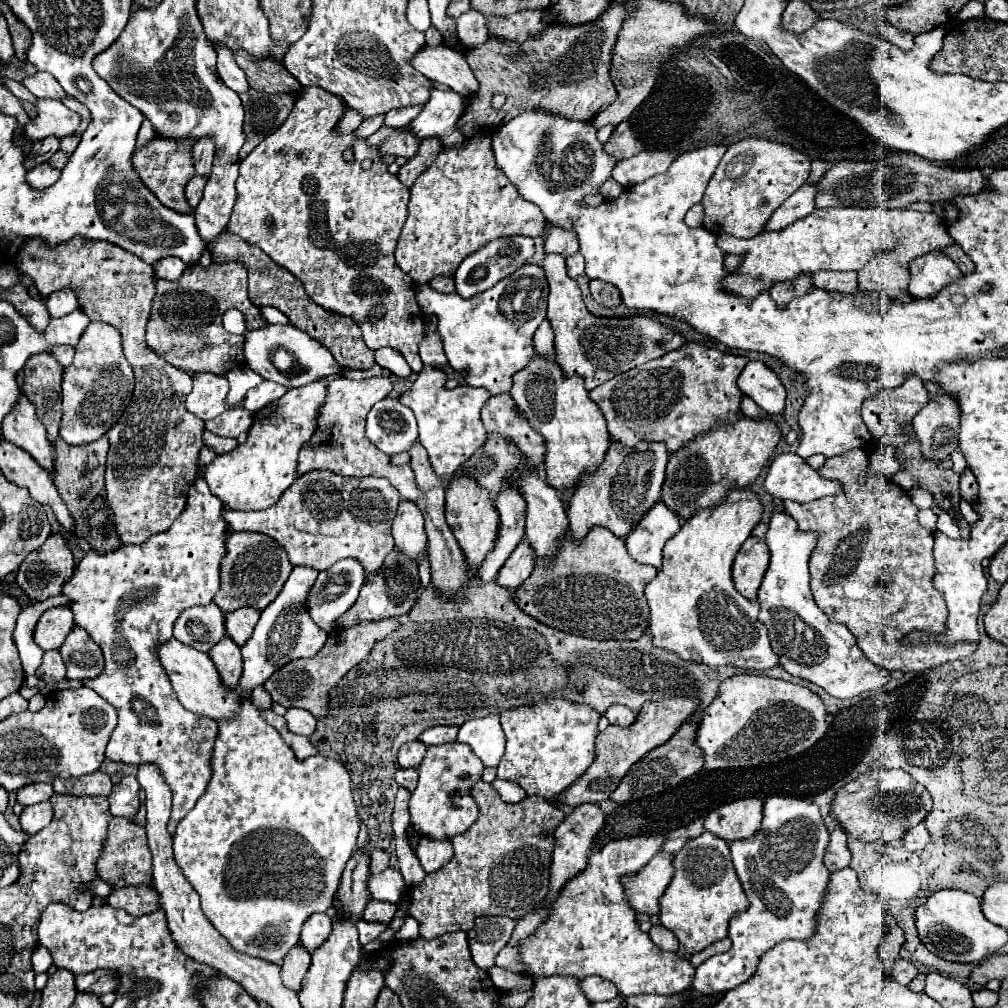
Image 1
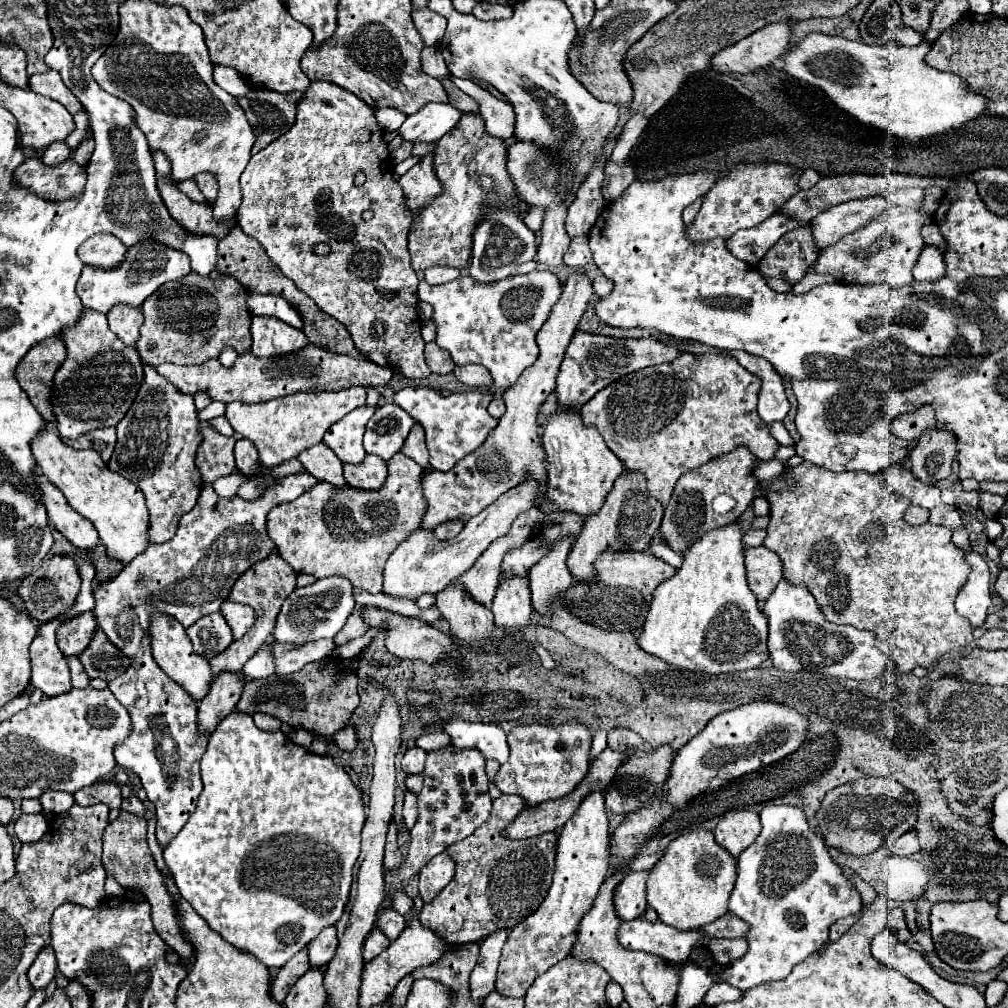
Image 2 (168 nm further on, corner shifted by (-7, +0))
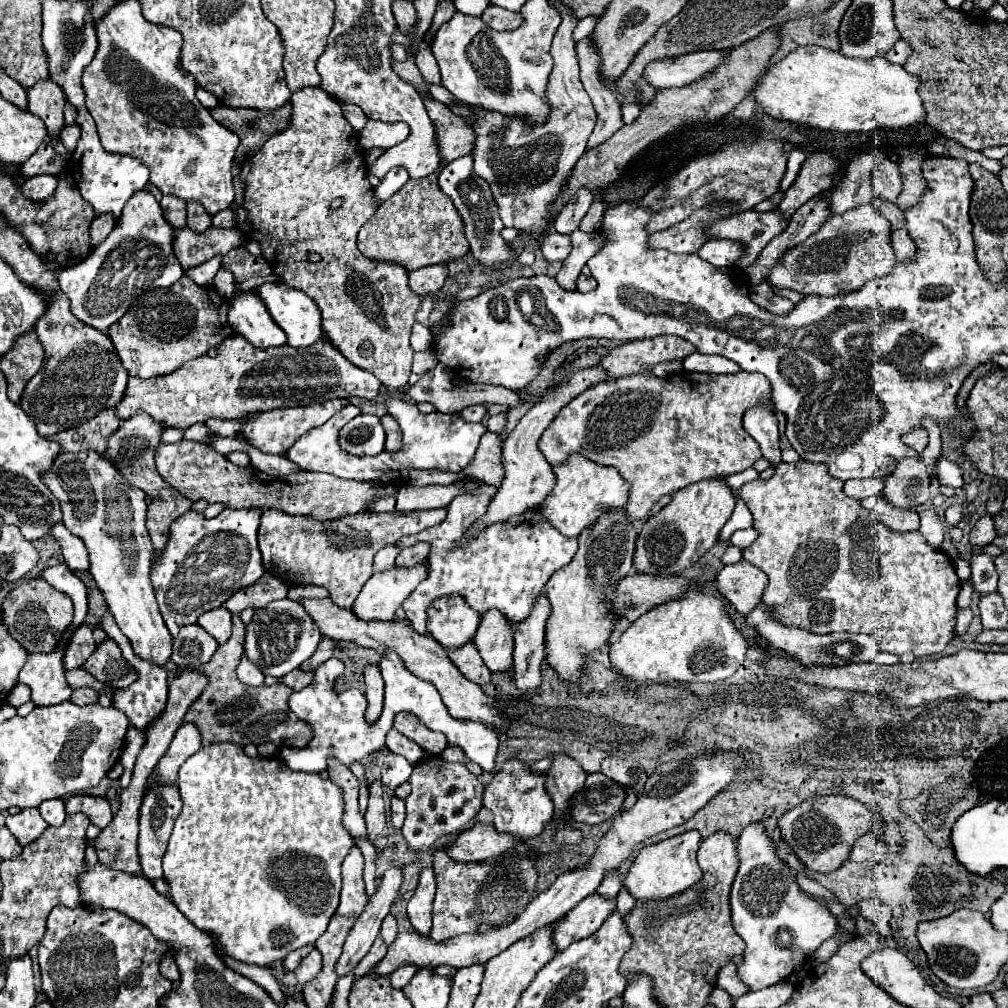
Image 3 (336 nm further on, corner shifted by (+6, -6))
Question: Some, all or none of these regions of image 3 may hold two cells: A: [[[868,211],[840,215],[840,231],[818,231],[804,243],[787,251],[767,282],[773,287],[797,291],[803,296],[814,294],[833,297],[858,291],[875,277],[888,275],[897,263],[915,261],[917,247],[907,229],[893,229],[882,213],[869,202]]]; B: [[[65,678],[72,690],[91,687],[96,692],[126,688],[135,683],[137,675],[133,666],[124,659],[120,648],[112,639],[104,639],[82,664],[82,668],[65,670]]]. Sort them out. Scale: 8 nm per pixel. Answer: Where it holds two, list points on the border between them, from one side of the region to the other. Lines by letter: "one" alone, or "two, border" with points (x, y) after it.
A: two, border (893, 229), (891, 231), (891, 246), (895, 259), (898, 262)
B: two, border (82, 668), (98, 680), (113, 689)

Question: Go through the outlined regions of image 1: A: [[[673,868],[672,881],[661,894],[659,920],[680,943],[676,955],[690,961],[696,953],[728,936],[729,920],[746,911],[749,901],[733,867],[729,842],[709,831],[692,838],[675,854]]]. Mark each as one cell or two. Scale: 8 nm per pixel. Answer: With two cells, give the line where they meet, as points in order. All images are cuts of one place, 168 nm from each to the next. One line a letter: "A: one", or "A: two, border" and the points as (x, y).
A: one

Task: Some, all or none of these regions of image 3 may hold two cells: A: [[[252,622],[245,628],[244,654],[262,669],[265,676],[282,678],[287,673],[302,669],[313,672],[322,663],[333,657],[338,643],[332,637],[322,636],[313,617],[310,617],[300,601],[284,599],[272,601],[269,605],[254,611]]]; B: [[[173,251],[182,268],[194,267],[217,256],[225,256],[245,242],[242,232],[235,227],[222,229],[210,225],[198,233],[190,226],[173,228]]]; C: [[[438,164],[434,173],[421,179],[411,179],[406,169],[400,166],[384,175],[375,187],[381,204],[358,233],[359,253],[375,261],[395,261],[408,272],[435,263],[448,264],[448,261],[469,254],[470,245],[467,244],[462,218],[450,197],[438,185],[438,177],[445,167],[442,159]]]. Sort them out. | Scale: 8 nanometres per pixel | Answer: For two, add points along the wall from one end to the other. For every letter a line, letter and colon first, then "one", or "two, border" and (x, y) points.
A: two, border (323, 636), (317, 647), (299, 668)
B: one
C: two, border (410, 179), (408, 178), (381, 202)

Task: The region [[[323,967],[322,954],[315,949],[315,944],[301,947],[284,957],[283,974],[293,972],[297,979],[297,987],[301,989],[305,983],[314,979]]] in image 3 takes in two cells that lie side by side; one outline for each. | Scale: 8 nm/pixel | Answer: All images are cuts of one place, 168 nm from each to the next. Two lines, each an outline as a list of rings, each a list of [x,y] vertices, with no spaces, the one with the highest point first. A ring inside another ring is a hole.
[[[310,944],[309,947],[301,947],[298,950],[295,950],[291,953],[286,954],[284,957],[282,968],[283,974],[294,972],[301,961],[304,960],[304,957],[308,954],[309,951],[315,949],[315,944]]]
[[[318,949],[309,951],[304,960],[301,961],[298,968],[293,972],[297,979],[297,987],[301,989],[305,983],[314,979],[323,967],[322,954]]]

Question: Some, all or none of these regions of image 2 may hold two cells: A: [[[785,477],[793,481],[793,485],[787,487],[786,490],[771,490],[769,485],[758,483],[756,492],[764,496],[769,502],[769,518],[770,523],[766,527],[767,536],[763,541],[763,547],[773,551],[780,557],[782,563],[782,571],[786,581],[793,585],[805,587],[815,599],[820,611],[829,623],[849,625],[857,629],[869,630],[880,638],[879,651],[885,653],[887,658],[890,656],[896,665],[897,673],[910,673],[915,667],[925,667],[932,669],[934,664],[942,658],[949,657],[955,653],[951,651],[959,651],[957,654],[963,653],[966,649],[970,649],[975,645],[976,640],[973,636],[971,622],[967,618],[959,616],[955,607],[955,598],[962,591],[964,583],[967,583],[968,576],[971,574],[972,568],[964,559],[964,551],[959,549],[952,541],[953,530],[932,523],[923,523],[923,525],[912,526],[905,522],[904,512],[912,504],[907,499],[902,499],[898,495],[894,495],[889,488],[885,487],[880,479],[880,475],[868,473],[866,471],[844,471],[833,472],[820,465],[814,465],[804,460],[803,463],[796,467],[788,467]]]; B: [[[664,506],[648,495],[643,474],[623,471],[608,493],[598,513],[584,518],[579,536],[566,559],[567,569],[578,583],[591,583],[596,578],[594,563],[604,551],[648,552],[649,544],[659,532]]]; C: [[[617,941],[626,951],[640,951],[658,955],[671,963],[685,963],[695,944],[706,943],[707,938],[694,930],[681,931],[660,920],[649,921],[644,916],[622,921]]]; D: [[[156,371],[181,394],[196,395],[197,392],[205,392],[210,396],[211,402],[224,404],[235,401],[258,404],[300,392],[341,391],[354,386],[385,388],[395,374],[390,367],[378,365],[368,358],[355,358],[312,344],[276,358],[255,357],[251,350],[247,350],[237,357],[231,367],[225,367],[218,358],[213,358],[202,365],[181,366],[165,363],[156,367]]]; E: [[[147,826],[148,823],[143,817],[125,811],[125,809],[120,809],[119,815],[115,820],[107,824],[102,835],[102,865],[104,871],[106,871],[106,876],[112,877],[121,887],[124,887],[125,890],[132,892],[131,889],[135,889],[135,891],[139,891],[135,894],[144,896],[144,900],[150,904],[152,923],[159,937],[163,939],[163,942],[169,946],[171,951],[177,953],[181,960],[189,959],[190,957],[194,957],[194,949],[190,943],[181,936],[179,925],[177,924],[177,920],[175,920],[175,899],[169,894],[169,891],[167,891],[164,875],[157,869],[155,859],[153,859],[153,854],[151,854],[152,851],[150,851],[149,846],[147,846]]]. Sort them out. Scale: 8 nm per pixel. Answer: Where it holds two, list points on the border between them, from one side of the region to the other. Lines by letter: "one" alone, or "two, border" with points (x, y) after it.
A: one
B: one
C: one
D: one
E: one

